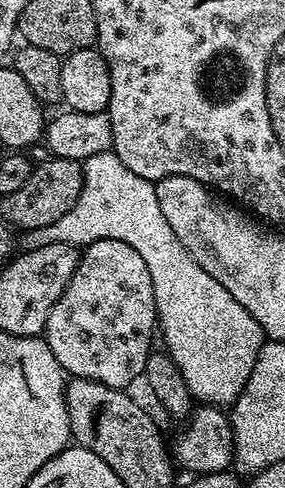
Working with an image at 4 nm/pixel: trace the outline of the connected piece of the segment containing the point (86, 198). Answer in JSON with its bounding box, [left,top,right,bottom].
[18,152,266,407]

